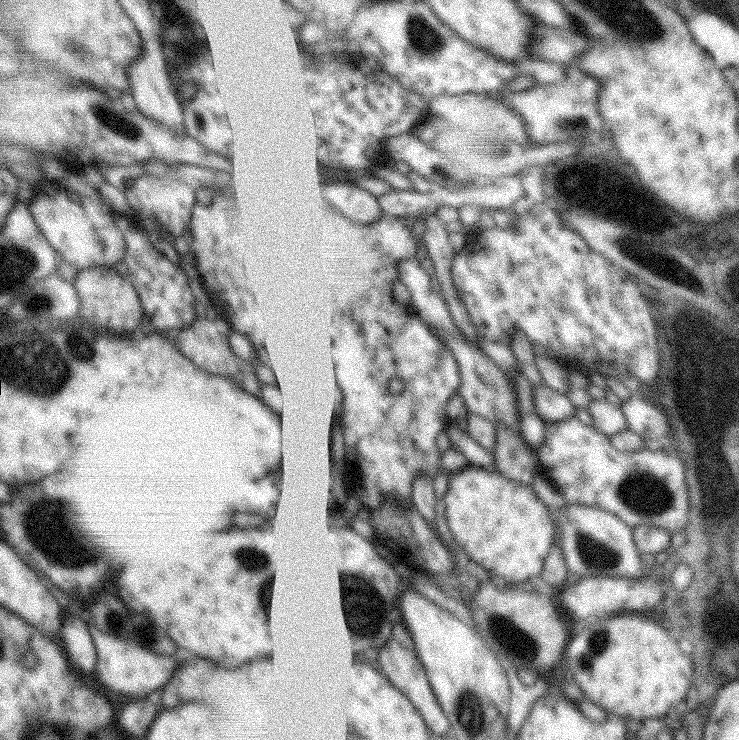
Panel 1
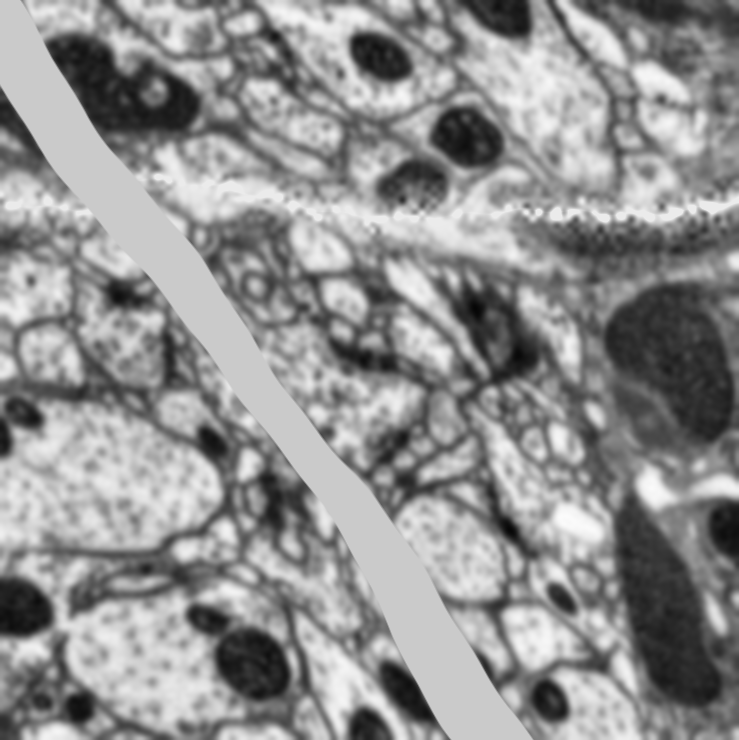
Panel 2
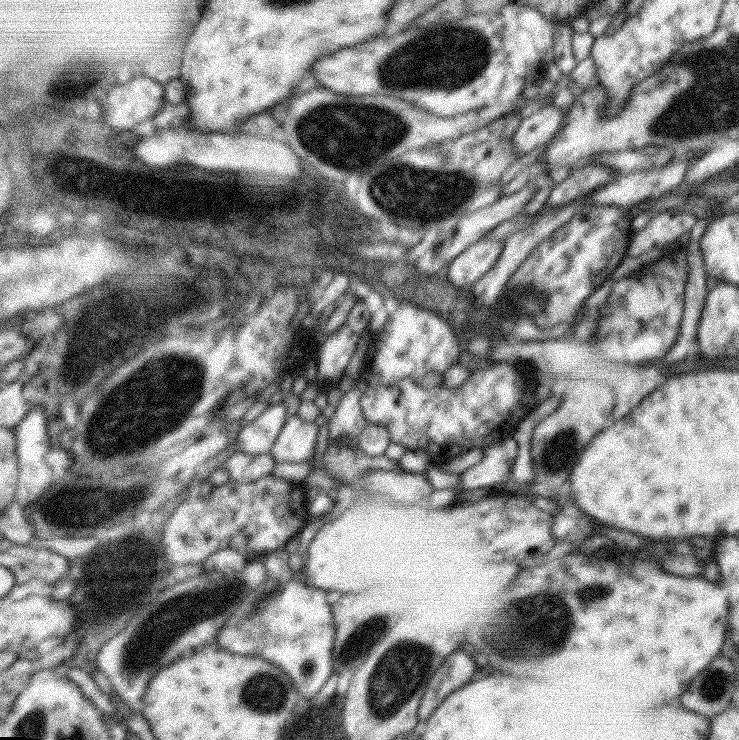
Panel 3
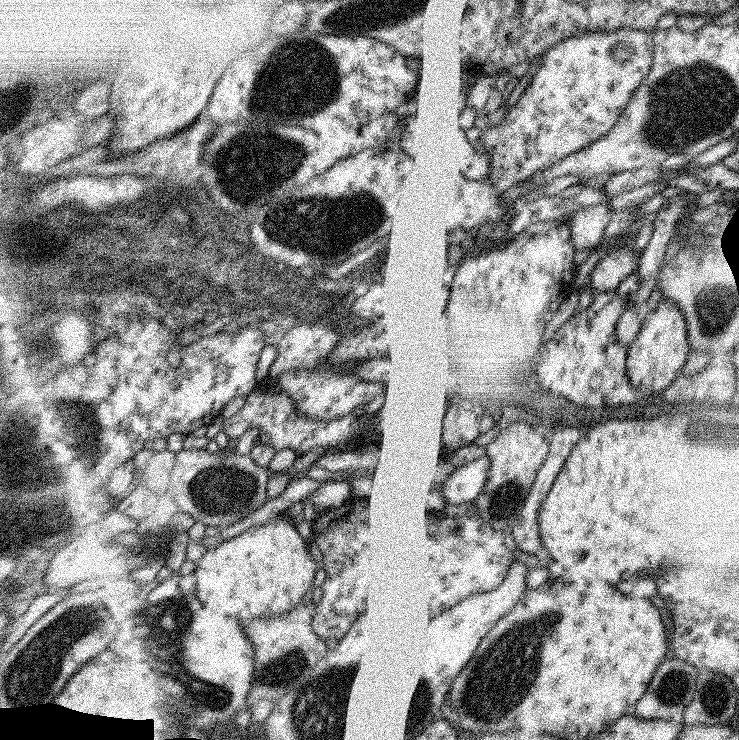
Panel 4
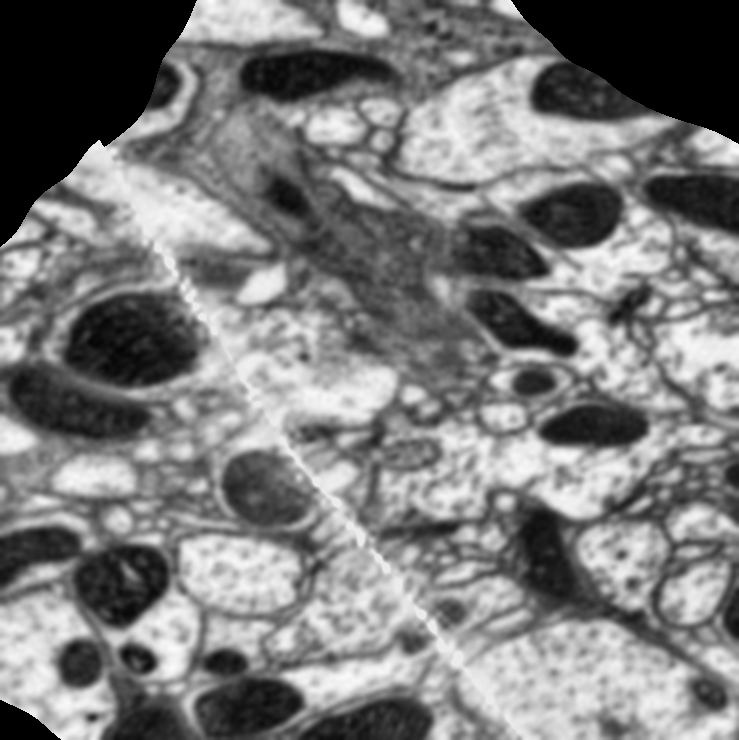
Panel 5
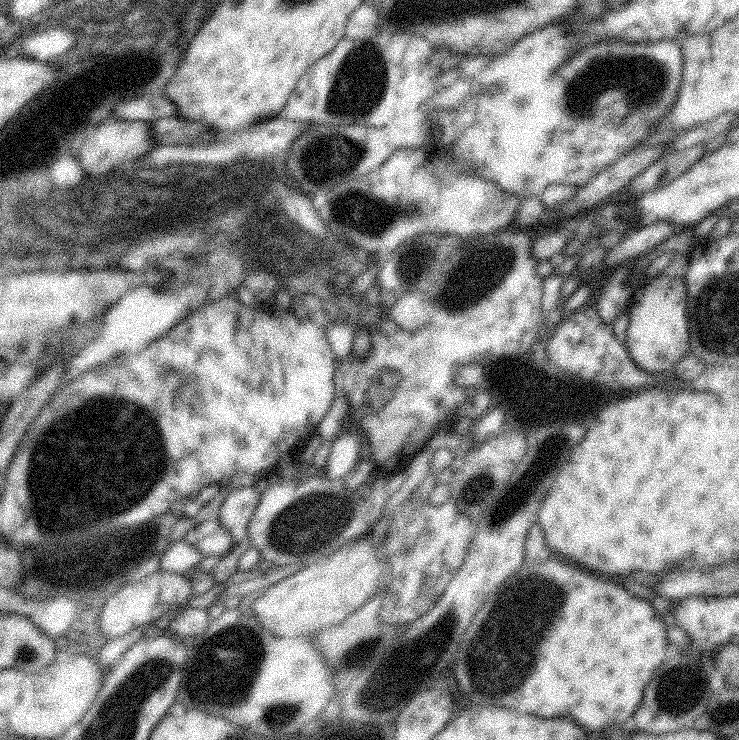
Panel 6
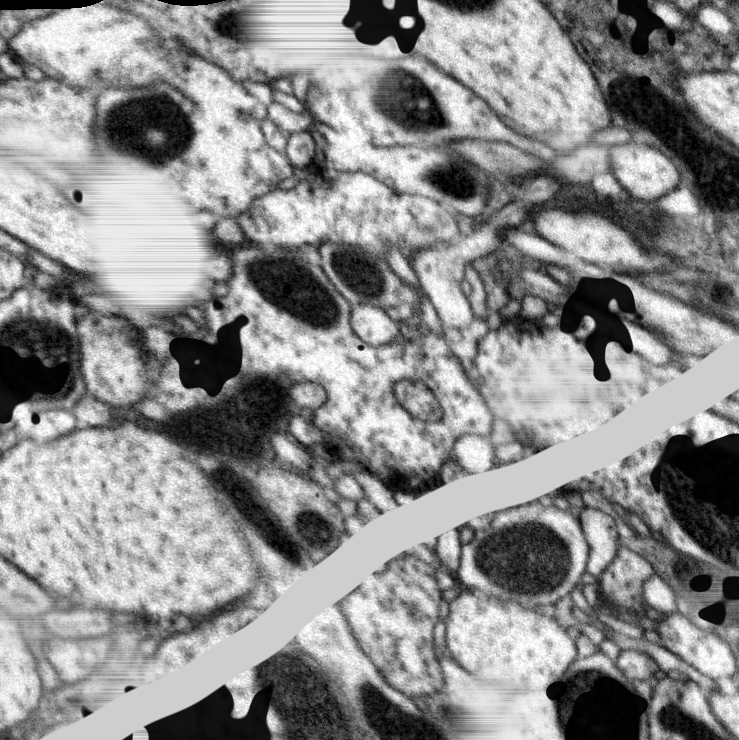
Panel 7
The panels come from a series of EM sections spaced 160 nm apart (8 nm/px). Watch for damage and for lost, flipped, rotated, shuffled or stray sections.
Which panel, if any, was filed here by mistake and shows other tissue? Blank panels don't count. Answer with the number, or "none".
none

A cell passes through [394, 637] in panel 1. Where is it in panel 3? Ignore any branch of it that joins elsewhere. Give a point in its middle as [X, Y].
[456, 670]

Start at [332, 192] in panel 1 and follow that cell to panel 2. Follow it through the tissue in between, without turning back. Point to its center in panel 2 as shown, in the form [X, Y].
[319, 251]

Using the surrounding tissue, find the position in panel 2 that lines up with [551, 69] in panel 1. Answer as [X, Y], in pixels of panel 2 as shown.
[463, 75]

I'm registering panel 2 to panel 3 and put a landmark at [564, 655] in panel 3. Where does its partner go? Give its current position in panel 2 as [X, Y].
[215, 692]

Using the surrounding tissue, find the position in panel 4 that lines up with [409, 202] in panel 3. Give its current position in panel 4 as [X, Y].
[305, 234]

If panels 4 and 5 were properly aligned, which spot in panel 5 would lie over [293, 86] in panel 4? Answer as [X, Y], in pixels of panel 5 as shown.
[573, 218]

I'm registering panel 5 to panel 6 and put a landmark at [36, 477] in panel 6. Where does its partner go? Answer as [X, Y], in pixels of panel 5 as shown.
[71, 324]

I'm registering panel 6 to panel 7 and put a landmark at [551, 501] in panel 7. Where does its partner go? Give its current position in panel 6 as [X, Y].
[285, 485]

